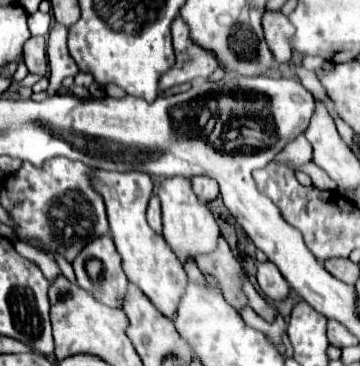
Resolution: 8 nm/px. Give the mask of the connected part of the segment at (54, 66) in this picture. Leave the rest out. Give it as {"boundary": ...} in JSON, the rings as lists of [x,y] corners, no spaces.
{"boundary":[[[54,24],[54,28],[50,30],[50,38],[48,38],[48,64],[50,64],[50,86],[48,86],[48,96],[58,92],[58,86],[62,84],[62,80],[66,76],[76,76],[80,70],[74,64],[70,52],[68,52],[68,44],[66,44],[66,36],[68,30],[62,24]]]}

